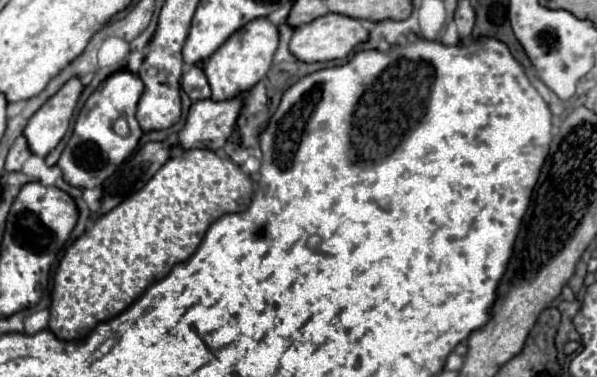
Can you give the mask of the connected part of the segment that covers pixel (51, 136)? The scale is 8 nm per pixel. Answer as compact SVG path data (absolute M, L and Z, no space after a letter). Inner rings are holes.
M78 78L68 80L30 120L24 128L24 138L28 150L40 158L46 158L58 142L64 138L70 118L74 114L76 102L82 94L82 84Z

